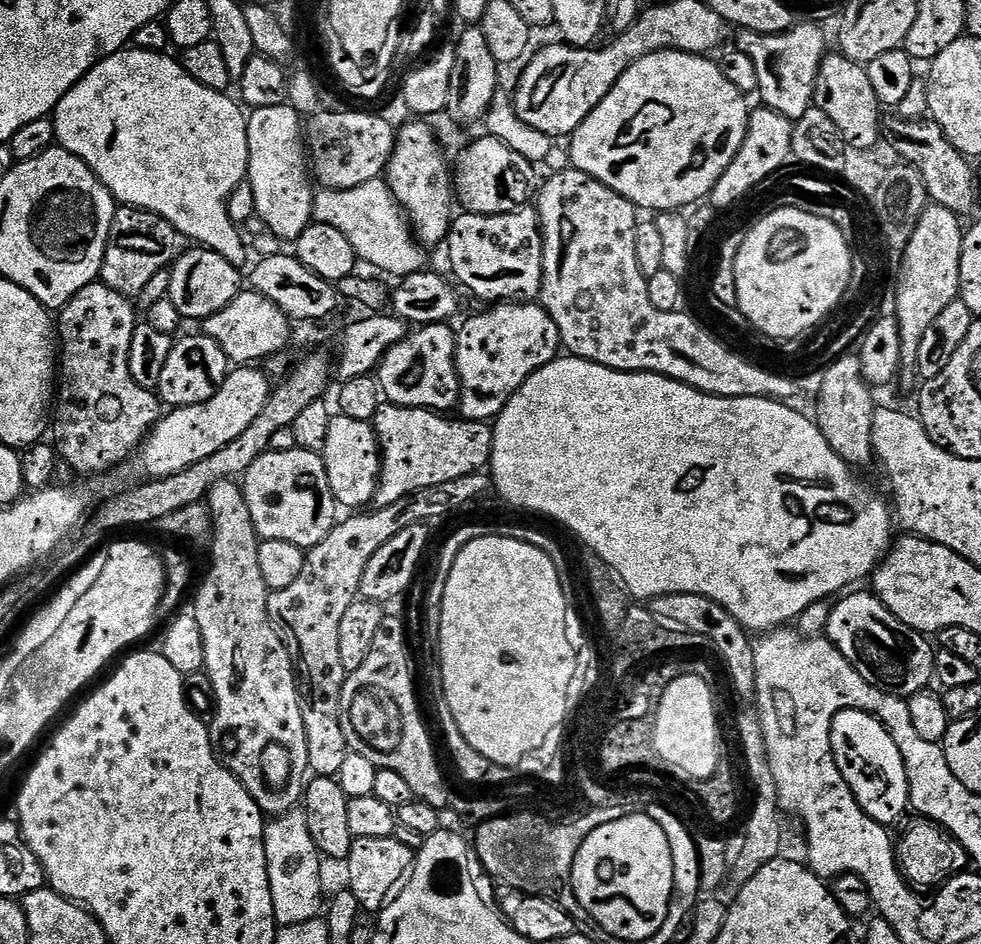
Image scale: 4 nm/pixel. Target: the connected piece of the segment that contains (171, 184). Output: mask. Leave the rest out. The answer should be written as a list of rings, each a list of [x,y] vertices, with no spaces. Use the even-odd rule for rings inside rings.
[[[132,46],[127,50],[118,51],[112,56],[106,56],[103,60],[99,60],[58,102],[54,113],[56,144],[66,149],[70,154],[77,156],[82,162],[86,162],[88,169],[108,187],[108,192],[121,205],[141,208],[154,213],[156,216],[161,216],[171,228],[176,229],[181,237],[189,236],[192,242],[214,250],[223,260],[229,260],[232,264],[244,266],[246,263],[245,265],[247,265],[249,263],[248,252],[244,249],[243,238],[240,237],[241,229],[231,222],[226,222],[226,209],[230,194],[239,184],[245,183],[248,175],[247,119],[245,113],[235,99],[233,99],[234,101],[231,100],[231,95],[215,92],[198,82],[194,82],[194,78],[190,78],[184,72],[184,67],[180,65],[179,59],[172,57],[171,60],[170,57],[171,55],[162,52],[147,52]]]

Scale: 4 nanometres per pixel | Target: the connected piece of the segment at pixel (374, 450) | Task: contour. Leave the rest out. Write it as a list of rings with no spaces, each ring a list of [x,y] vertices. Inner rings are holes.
[[[333,415],[330,430],[326,430],[326,446],[322,455],[332,496],[341,509],[360,510],[373,503],[376,487],[380,484],[382,454],[375,427],[369,421]]]

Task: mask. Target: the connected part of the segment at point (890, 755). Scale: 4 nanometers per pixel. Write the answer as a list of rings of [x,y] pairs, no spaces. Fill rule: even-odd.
[[[847,708],[831,720],[830,746],[839,773],[869,817],[881,822],[895,819],[907,798],[906,768],[885,725],[869,712]]]

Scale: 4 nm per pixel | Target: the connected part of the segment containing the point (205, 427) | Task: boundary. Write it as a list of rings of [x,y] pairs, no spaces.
[[[237,367],[229,371],[227,378],[220,383],[220,389],[214,394],[214,398],[194,406],[173,408],[161,415],[134,456],[141,477],[165,480],[167,476],[173,476],[202,462],[202,458],[210,458],[210,454],[234,442],[234,438],[238,438],[238,434],[242,434],[242,430],[246,430],[246,426],[250,426],[250,422],[254,422],[258,414],[262,414],[262,406],[270,395],[270,383],[256,368],[259,367]]]

